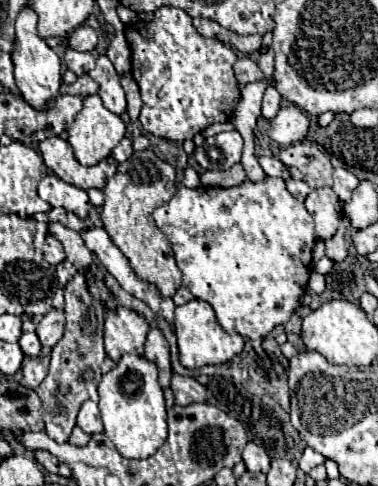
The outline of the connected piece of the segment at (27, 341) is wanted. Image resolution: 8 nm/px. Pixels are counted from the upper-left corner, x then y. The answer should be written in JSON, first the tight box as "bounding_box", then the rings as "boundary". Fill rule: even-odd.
{"bounding_box":[20,332,42,356],"boundary":[[[36,332],[22,334],[22,338],[20,338],[20,348],[22,348],[22,352],[24,352],[26,356],[38,356],[38,354],[40,354],[42,344],[40,344],[40,340],[38,340]]]}

